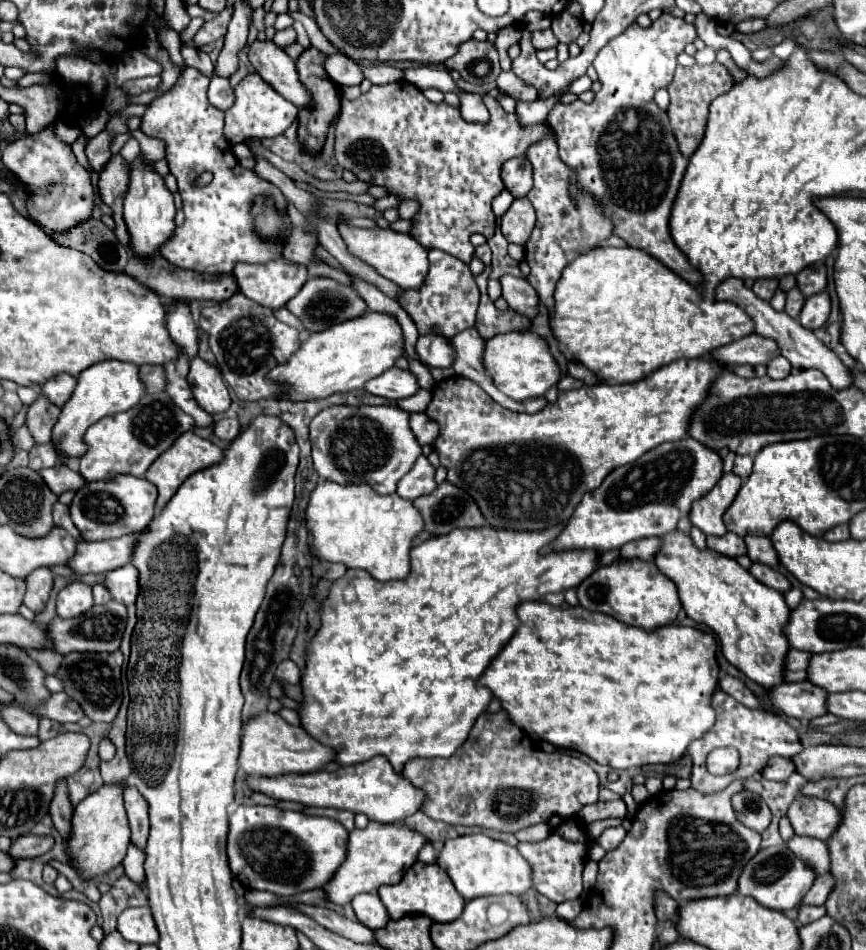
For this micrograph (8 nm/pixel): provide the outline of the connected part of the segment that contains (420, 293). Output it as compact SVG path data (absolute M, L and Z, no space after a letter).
M430 249L430 271L420 289L406 291L398 301L408 311L408 315L414 319L420 333L436 327L446 337L454 337L456 333L468 329L474 325L476 309L480 301L480 291L476 287L474 275L466 263L456 259L450 253L442 253L438 249Z

